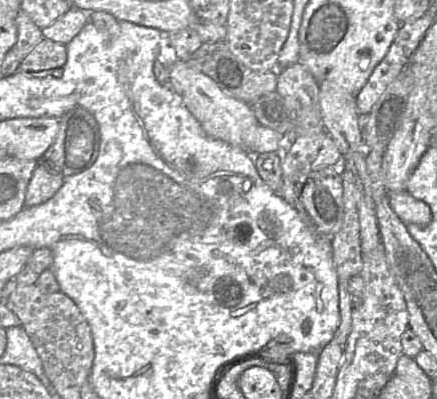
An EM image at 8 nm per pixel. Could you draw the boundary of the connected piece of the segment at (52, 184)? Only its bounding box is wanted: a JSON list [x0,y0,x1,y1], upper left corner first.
[25,161,64,207]

